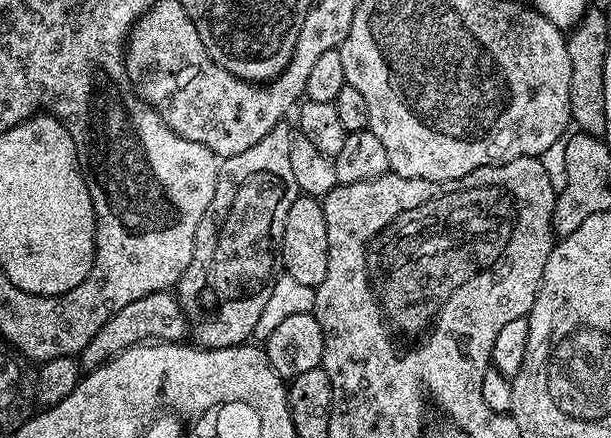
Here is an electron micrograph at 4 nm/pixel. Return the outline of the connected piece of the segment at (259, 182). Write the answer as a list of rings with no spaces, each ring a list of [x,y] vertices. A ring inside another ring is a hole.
[[[280,123],[277,127],[273,127],[273,131],[269,131],[269,135],[265,135],[265,139],[261,139],[261,143],[253,143],[253,147],[249,147],[246,151],[241,151],[241,155],[222,158],[219,167],[219,182],[215,188],[213,199],[209,203],[209,211],[205,211],[205,215],[201,215],[201,224],[197,226],[193,259],[189,263],[187,270],[183,272],[183,277],[177,286],[179,308],[186,316],[188,313],[195,320],[196,339],[194,338],[194,340],[202,348],[220,349],[221,347],[244,344],[254,334],[257,327],[257,319],[261,319],[261,311],[265,307],[265,302],[269,299],[269,295],[273,295],[273,287],[275,286],[275,278],[277,276],[275,265],[277,269],[281,261],[285,215],[289,215],[289,207],[293,207],[293,203],[301,196],[297,187],[297,179],[293,179],[293,167],[289,163],[289,151],[291,150],[292,140],[293,129],[291,133],[291,129],[287,126],[287,123]]]

